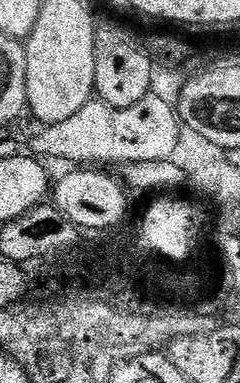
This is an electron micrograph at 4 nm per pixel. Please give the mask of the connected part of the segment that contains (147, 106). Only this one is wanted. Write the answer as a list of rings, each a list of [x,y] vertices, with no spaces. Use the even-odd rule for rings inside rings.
[[[155,91],[129,108],[109,107],[103,101],[93,99],[72,118],[38,130],[39,133],[30,141],[28,150],[32,156],[61,159],[73,163],[72,165],[168,161],[176,148],[181,126],[172,102],[170,105]]]

